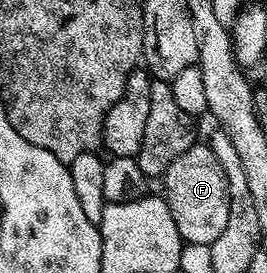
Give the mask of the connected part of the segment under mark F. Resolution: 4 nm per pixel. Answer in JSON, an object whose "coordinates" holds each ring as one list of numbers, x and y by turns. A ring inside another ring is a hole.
{"coordinates":[[196,144,181,152,181,156,177,156,173,164,169,164,161,185,167,189,165,201,184,243,210,246,217,240,217,236,221,236,229,220,229,192,225,172,217,156,213,156,210,145]]}

